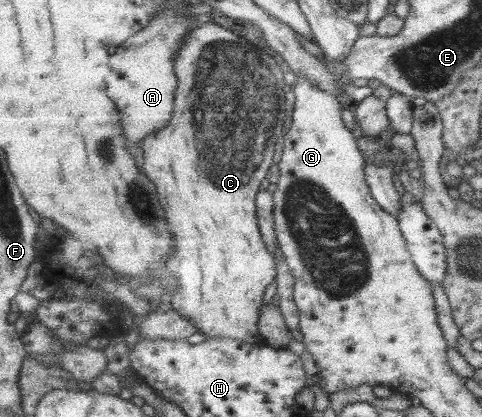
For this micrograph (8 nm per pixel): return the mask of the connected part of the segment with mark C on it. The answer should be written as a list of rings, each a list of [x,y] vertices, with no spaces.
[[[206,22],[196,25],[183,38],[176,67],[180,83],[175,115],[167,127],[155,131],[142,145],[144,170],[158,185],[170,227],[176,235],[178,251],[168,261],[168,269],[180,282],[172,300],[173,309],[190,320],[206,339],[261,342],[258,314],[264,303],[264,291],[275,281],[277,273],[274,257],[259,230],[255,197],[284,136],[283,64],[274,54],[264,51],[260,45],[255,46],[238,32]]]

